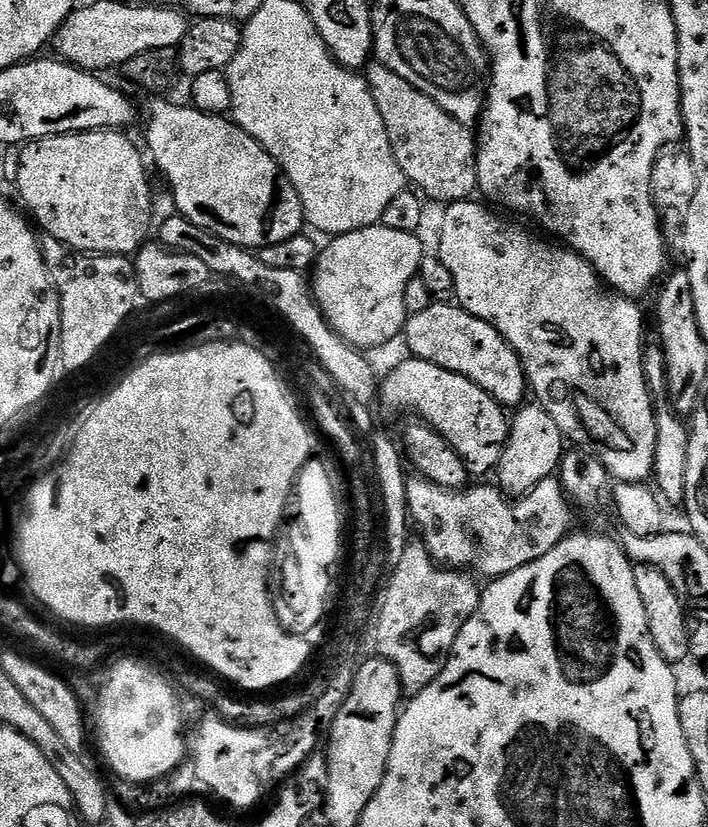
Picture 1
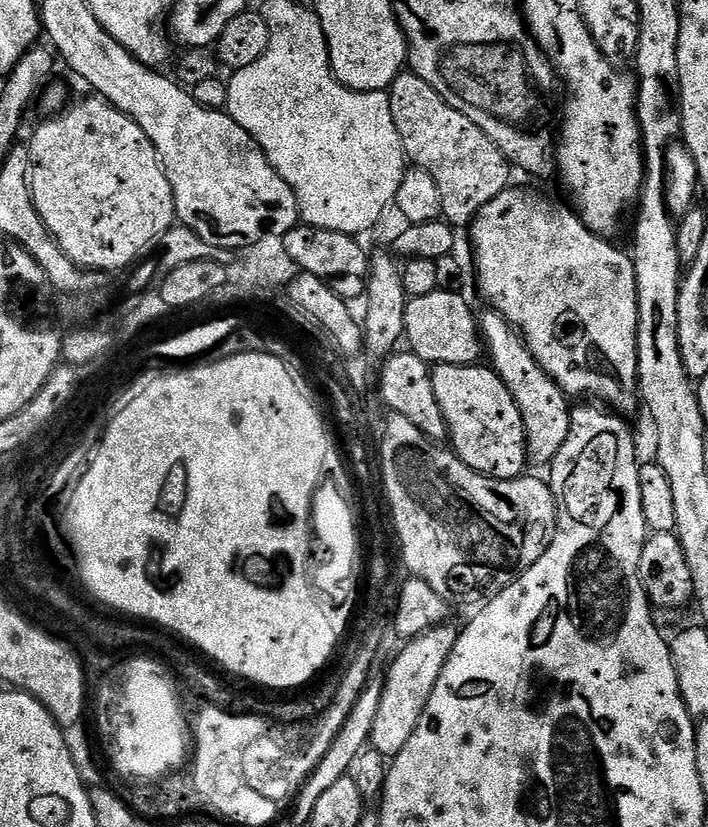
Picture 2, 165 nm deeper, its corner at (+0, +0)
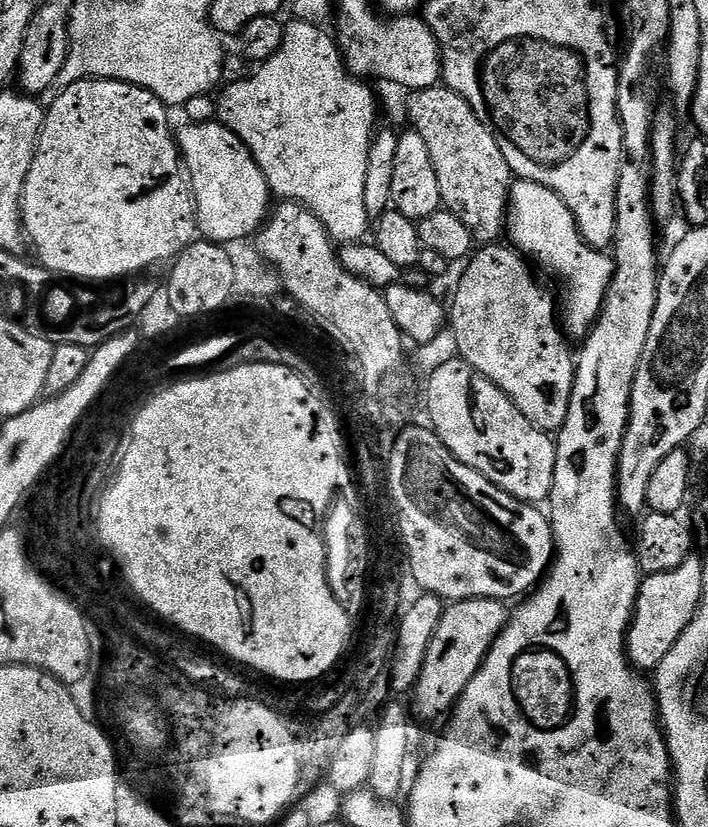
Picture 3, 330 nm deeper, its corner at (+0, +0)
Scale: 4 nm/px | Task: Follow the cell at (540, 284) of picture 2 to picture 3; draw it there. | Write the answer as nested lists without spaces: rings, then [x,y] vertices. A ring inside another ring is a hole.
[[[513,179],[508,190],[506,236],[512,239],[509,240],[511,247],[517,252],[531,258],[537,265],[540,263],[550,275],[560,279],[564,287],[562,327],[573,341],[587,340],[604,308],[608,287],[612,285],[616,273],[615,259],[607,251],[591,248],[585,242],[574,214],[552,188],[529,180]]]

